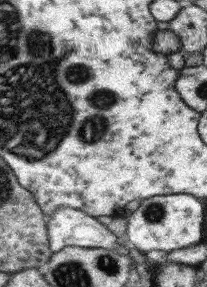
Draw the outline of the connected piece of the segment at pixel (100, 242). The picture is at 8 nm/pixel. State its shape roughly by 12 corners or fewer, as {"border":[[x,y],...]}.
{"border":[[86,211],[49,216],[54,253],[70,246],[111,250],[117,235]]}

